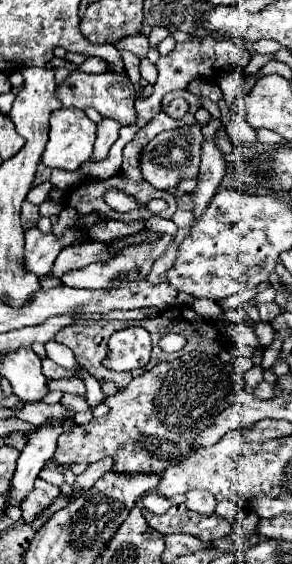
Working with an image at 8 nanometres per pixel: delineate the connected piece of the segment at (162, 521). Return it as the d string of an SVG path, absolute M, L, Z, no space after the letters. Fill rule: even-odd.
M173 504L165 514L157 516L147 510L147 524L161 534L193 534L201 540L217 540L231 532L231 522L211 514L197 514L187 510L185 504Z

